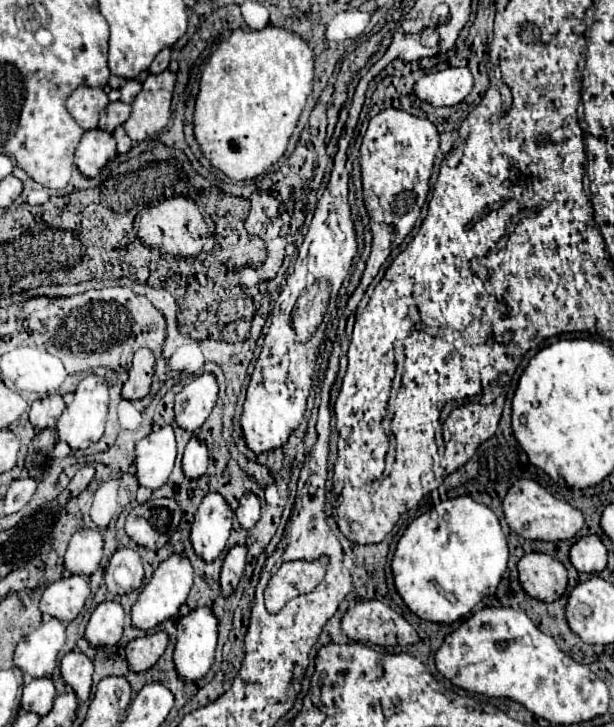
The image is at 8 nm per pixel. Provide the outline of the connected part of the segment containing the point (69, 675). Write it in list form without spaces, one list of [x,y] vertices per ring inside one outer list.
[[[73,650],[63,656],[61,660],[61,676],[71,686],[81,702],[85,702],[91,694],[91,676],[93,676],[93,662],[79,650]]]

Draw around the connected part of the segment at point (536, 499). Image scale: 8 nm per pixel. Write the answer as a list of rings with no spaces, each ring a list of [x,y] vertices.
[[[517,480],[503,500],[503,510],[509,528],[527,540],[571,540],[585,526],[585,514],[579,508],[557,500],[535,480]]]

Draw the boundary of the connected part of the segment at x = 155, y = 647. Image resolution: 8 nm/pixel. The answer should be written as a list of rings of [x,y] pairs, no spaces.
[[[151,632],[151,634],[145,634],[141,638],[131,640],[125,648],[129,668],[135,672],[149,670],[165,652],[167,642],[169,642],[169,636],[165,632]]]

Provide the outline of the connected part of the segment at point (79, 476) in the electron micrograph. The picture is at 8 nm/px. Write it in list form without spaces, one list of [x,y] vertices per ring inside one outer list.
[[[83,466],[83,468],[73,476],[73,480],[69,482],[69,490],[71,490],[71,492],[83,492],[83,490],[89,486],[93,474],[95,474],[95,468],[93,468],[93,466]]]

